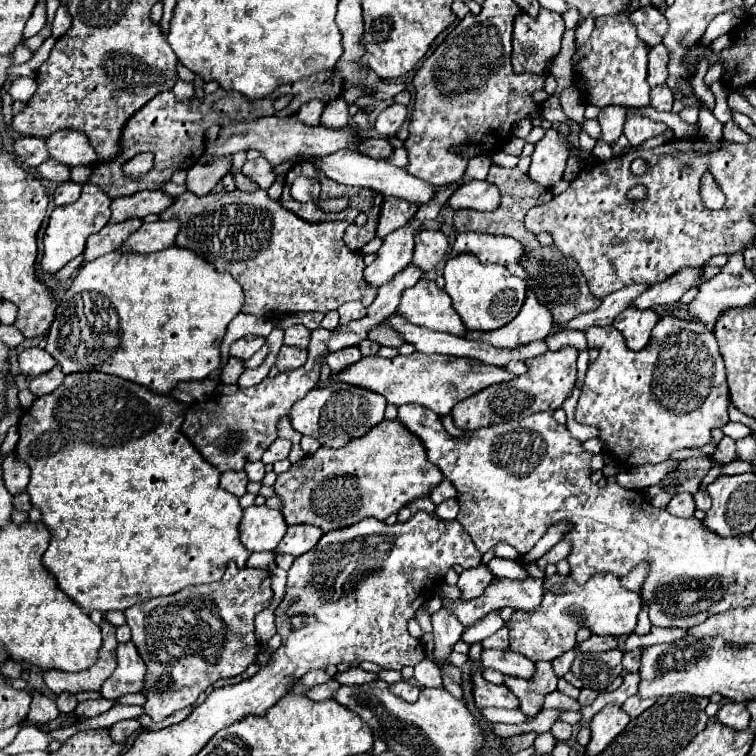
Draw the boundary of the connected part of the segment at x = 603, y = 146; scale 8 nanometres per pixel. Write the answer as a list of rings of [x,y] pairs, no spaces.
[[[598,140],[592,154],[601,162],[608,161],[614,157],[611,145]]]

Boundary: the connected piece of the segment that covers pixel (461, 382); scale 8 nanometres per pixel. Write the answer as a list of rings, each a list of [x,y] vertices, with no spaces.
[[[412,353],[412,355],[398,355],[394,359],[362,357],[358,363],[348,367],[348,371],[344,369],[340,375],[332,375],[326,385],[332,385],[336,381],[360,385],[360,387],[366,387],[370,391],[384,395],[388,403],[394,403],[398,407],[406,405],[406,403],[418,403],[418,405],[432,409],[440,417],[444,417],[452,411],[452,407],[456,403],[464,401],[466,397],[470,397],[490,385],[512,381],[514,377],[518,377],[518,375],[506,371],[504,367],[484,365],[474,359],[460,359],[460,357],[452,357],[452,355]]]

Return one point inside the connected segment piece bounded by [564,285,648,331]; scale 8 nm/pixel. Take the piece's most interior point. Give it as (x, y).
(611, 306)

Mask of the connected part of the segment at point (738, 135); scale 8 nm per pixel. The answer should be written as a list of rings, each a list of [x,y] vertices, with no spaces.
[[[728,121],[728,123],[724,125],[722,139],[726,139],[726,141],[736,141],[736,143],[746,143],[746,141],[750,139],[750,135],[744,133],[734,121]]]

